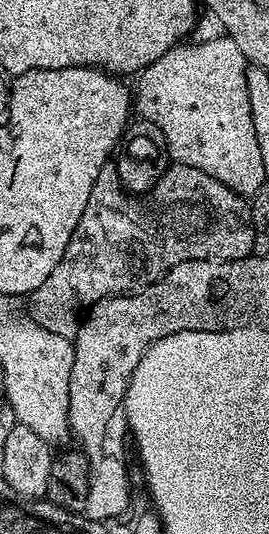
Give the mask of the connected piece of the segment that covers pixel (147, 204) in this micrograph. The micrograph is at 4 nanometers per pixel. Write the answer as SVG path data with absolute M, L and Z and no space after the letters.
M108 164L100 168L100 176L96 176L96 184L92 184L92 196L88 196L84 216L80 216L80 224L76 224L76 232L72 232L72 240L68 240L68 248L64 248L64 256L60 256L60 264L56 264L56 268L52 268L52 276L48 276L48 280L44 280L44 284L40 284L40 288L36 288L33 294L29 295L28 309L32 320L36 320L40 328L48 328L48 332L56 332L56 336L73 339L78 332L80 315L95 302L113 298L115 294L132 294L150 286L158 281L163 269L172 269L176 264L181 264L182 258L188 259L189 262L208 262L209 255L217 255L223 260L225 257L232 259L235 255L245 254L251 240L249 219L246 216L250 209L246 198L241 201L234 198L232 194L227 193L227 186L223 182L208 176L208 172L200 172L200 168L171 164L160 176L158 183L141 196L131 196L126 193L118 179L117 169L113 165Z

